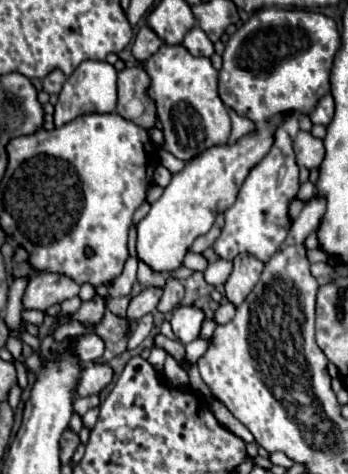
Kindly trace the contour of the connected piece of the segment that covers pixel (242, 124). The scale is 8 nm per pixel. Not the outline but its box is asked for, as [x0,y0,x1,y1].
[229,108,255,142]

